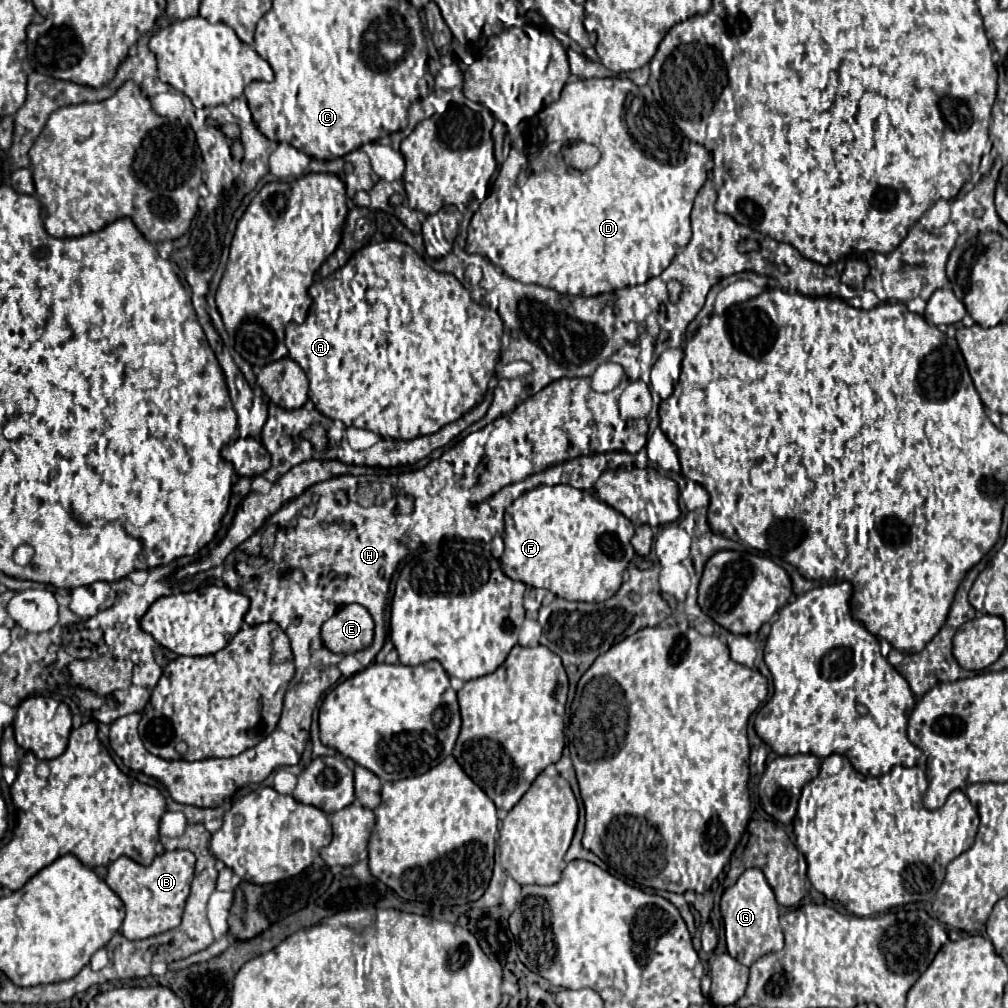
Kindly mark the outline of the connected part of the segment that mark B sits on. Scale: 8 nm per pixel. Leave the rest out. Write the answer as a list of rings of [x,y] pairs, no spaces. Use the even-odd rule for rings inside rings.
[[[189,850],[163,852],[149,866],[137,864],[127,856],[121,856],[115,862],[111,862],[105,882],[123,900],[127,912],[121,926],[121,934],[129,940],[143,940],[177,928],[181,924],[181,914],[191,890],[193,868],[195,854]]]

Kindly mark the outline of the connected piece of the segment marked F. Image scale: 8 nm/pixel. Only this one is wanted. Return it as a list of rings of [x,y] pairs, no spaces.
[[[567,484],[557,486],[537,486],[521,494],[505,510],[504,553],[501,568],[511,580],[519,580],[533,588],[547,588],[559,598],[581,600],[581,602],[601,602],[613,596],[621,582],[623,572],[635,556],[631,546],[633,524],[617,510],[609,508],[595,496],[577,490]]]

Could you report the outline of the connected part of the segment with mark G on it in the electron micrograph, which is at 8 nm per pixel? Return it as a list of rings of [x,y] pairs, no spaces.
[[[759,868],[745,870],[739,880],[723,892],[721,914],[725,922],[727,950],[741,964],[751,966],[761,956],[783,948],[783,932],[779,928],[779,904]]]

